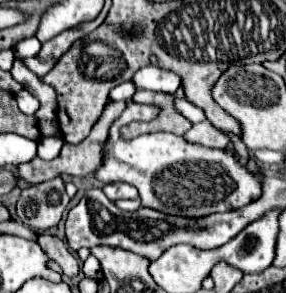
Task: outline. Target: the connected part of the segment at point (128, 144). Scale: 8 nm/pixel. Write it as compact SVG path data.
M127 105L123 115L111 125L103 165L97 169L99 181L131 183L137 187L145 207L181 217L203 217L217 211L239 209L261 195L259 179L251 175L229 149L209 149L163 131L141 135L133 141L121 137L119 129L123 125L134 121L149 122L157 117L159 110L153 105Z

